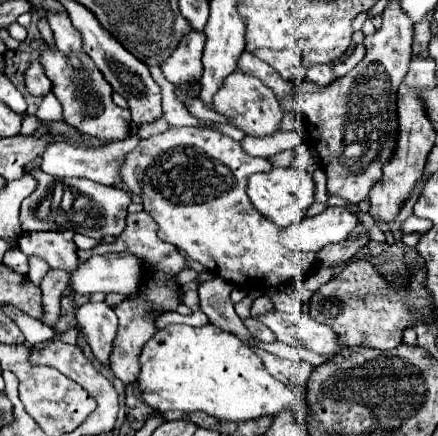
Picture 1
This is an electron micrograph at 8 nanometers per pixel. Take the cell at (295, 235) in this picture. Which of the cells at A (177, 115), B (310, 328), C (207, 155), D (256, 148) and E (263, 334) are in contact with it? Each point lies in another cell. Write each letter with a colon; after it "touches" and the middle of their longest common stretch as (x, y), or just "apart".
A: apart
B: apart
C: touches (293, 249)
D: apart
E: apart

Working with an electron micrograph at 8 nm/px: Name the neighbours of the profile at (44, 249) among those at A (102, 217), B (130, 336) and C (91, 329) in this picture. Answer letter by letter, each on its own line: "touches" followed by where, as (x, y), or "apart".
A: touches (51, 230)
B: touches (78, 255)
C: apart

